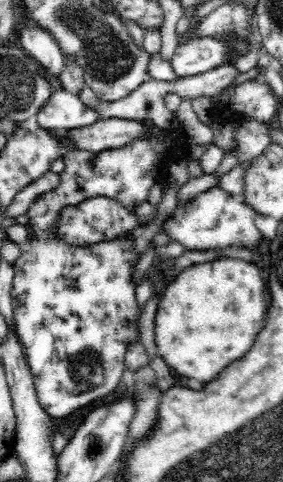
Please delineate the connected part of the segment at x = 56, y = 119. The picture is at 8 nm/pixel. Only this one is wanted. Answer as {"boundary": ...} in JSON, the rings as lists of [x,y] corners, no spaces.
{"boundary":[[[64,88],[52,93],[46,105],[37,113],[37,122],[41,128],[60,132],[89,127],[97,121],[101,121],[99,112],[85,105],[77,94]]]}

